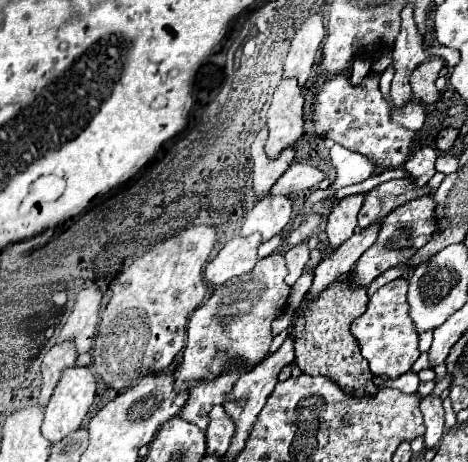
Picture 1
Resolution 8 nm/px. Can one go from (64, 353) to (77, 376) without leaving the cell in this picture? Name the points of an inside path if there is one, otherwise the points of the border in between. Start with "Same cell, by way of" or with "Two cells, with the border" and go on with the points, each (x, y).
Two cells, with the border (48, 404), (62, 373), (67, 368), (75, 365)

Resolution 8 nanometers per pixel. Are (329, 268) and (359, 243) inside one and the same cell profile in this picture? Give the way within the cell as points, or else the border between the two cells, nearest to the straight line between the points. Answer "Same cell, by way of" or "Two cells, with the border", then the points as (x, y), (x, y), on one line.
Same cell, by way of (344, 254)

